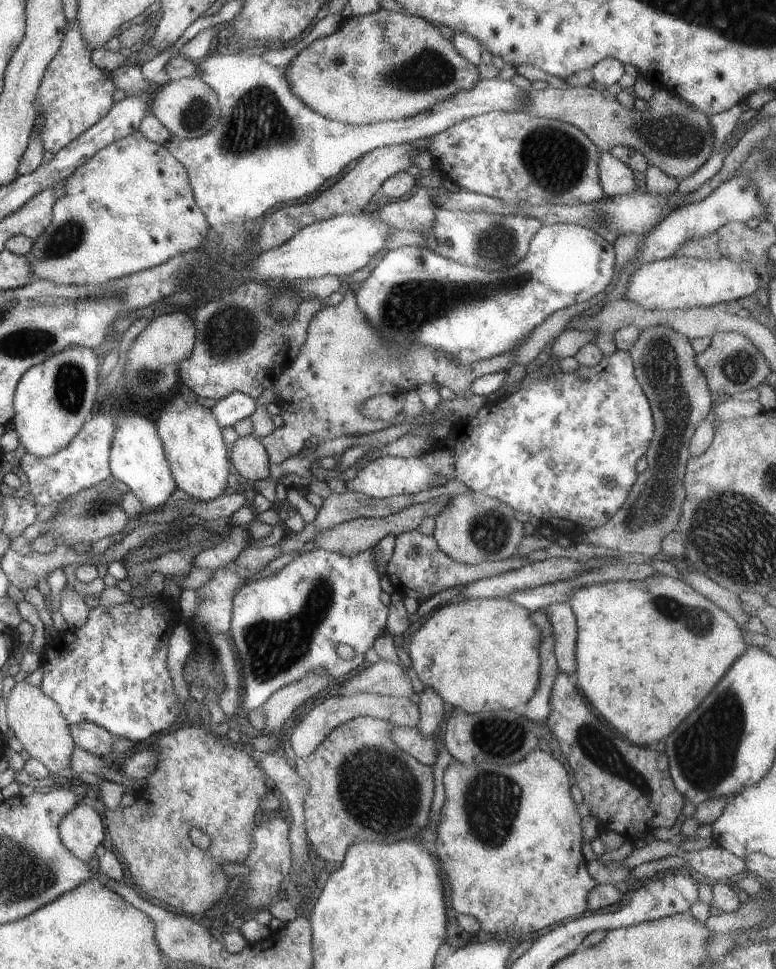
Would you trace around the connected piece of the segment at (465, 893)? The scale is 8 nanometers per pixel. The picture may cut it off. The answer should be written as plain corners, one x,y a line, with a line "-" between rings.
540,749
530,750
525,758
522,758
519,762
510,764
510,765
494,765
491,763
471,763
471,764
463,764
455,761
451,761
443,772
442,784
444,786
444,801
440,808
439,812
439,821
437,825
437,834
435,838
435,854
437,854
436,858
440,861
440,868
445,873
447,880
449,882
449,888
451,889
450,893
450,901
451,908
455,910
457,915
471,915
476,918
476,922
481,924
481,930
485,932
485,934
493,934
491,938
495,937
506,937
507,939
512,939
513,941
519,941
522,938
525,938
527,935
530,935
532,932
537,932
537,930
541,930
541,928
545,928
545,926
549,926
549,924
553,924
553,922
561,922
561,920
565,920
565,918
571,918
571,916
577,916
577,914
581,914
584,910
586,910
586,896
587,892
593,888
593,885
596,882
591,878
591,875
587,872
586,869
586,860
581,853
581,830
579,829
580,817
579,814
575,811
575,803
571,798
569,792
569,774
565,771
565,768
551,755
549,752
545,752

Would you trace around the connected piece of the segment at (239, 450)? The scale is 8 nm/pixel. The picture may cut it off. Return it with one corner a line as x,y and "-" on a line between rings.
252,434
237,437
231,447
230,462
248,482
265,479
269,474
269,459
262,442

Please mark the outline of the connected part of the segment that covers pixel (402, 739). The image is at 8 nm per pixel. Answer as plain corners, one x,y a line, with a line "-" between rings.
393,727
390,737
406,755
412,756
417,762
427,766
435,763
435,741
431,737
424,737
415,727

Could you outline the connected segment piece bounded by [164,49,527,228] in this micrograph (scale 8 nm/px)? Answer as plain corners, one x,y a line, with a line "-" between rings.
220,50
217,53
205,56
196,66
200,72
201,82
204,82
215,94
217,95
218,106
220,108
219,116
215,121
215,124
201,136
194,139
180,139
175,135
171,134
166,140
164,147
169,151
169,154
178,160
186,170
187,180
190,184
193,198
197,203
197,206
201,209
203,216
207,224
214,228
221,228
225,225
233,225
235,227
242,225
257,225
261,216
275,204
283,204
283,202
293,202
293,200
301,200
305,196
309,196
311,192
315,192
325,180
329,180
331,176
339,174
351,160
355,158
360,159
366,152
373,150
377,147
384,147
387,145
398,145
403,143
411,143
415,139
422,139
423,137
429,137
437,134
442,130
445,130
449,125
455,124
457,121
462,121
483,113
491,111
519,111
522,110
526,103
526,92
521,91
519,87
513,85
510,81
502,81
496,77
490,79
479,79
473,88
467,90
457,91
454,95
451,95
448,99
442,100
437,103
434,107
431,107
428,111
421,111
410,117
403,117
401,120
382,120
366,125
350,125
339,121
332,121
331,119
322,117
320,114
311,110
295,93
293,93
288,85
288,80
285,78
284,70
281,67
274,67
273,65
267,64
258,55
243,56
237,54
234,50

